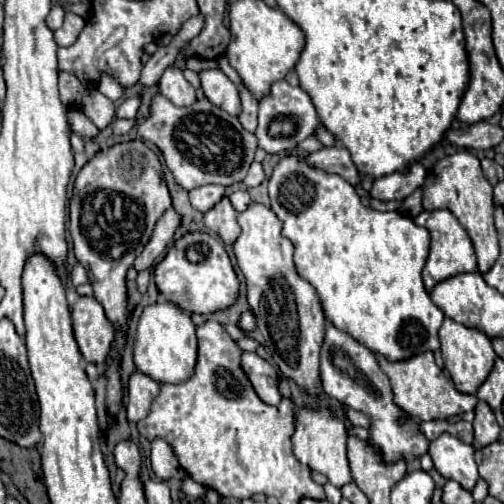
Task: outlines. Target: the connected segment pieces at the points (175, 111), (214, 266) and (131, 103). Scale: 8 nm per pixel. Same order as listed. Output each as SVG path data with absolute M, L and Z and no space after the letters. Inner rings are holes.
M155 93L149 115L137 125L137 135L159 147L175 183L187 191L207 183L227 187L241 183L257 149L255 135L247 133L237 117L231 117L207 97L197 99L191 107L177 107L161 93Z
M187 233L175 241L165 259L155 267L157 289L183 313L215 313L231 307L239 297L239 279L225 245L209 233Z
M131 97L125 103L121 103L121 107L117 109L117 117L119 119L133 119L139 107L139 97Z

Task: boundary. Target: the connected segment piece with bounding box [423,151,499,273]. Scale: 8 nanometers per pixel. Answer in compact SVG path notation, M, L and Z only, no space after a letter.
M457 151L435 163L423 185L423 209L449 209L467 229L473 241L479 273L491 269L499 257L499 239L493 223L493 185L485 179L481 163L471 151Z

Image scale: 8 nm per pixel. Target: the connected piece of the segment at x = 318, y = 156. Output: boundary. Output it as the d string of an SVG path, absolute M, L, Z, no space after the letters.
M333 145L333 147L323 147L315 153L307 155L307 161L311 165L317 165L329 173L339 173L345 181L349 181L351 185L361 185L361 171L353 165L349 151L343 145Z

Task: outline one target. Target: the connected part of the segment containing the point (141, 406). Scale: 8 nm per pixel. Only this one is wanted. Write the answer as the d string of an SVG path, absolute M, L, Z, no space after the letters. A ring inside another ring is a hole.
M137 371L129 379L127 393L129 393L127 419L137 423L151 411L151 401L155 401L155 397L159 395L159 383Z

